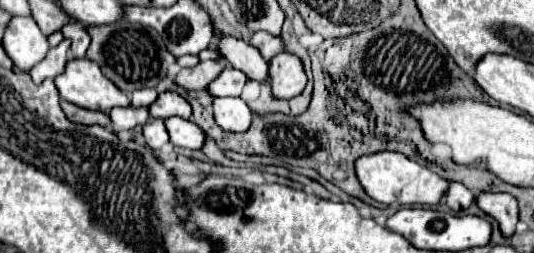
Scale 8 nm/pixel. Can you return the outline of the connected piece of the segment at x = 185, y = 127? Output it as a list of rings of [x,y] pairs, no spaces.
[[[168,118],[166,120],[166,130],[170,134],[170,142],[180,148],[190,148],[190,150],[202,150],[206,144],[206,134],[204,130],[184,118]]]

